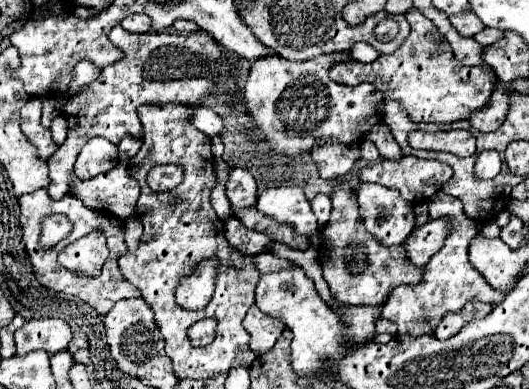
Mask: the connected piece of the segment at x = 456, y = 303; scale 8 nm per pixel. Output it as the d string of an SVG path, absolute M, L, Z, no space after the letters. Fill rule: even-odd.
M439 191L435 193L435 197L427 201L427 211L431 219L447 219L451 233L445 239L445 245L441 247L441 251L437 251L431 257L431 261L425 265L421 285L399 285L399 289L393 289L391 297L383 305L383 317L397 323L399 333L409 333L413 337L423 333L433 333L441 317L449 311L459 311L465 305L465 301L479 299L491 305L497 305L503 301L503 293L491 289L467 259L467 245L477 235L477 223L463 213L463 203ZM447 257L451 257L449 263L447 263Z

